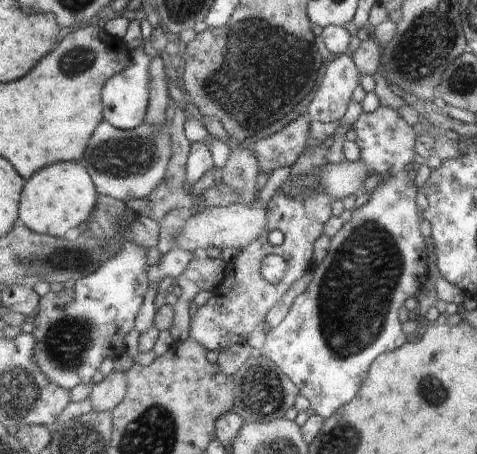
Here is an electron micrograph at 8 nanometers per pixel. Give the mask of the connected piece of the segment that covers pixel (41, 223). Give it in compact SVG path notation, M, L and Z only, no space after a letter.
M74 161L54 163L35 172L28 179L27 186L23 190L22 202L20 203L20 220L32 232L56 237L68 237L73 232L82 229L82 222L86 222L90 218L90 212L92 212L96 200L98 200L96 188L94 188L92 178L90 178L82 163Z

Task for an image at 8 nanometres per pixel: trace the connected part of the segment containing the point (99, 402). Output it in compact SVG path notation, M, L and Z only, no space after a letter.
M112 371L106 378L99 378L87 397L93 410L111 412L126 398L128 376L126 371Z

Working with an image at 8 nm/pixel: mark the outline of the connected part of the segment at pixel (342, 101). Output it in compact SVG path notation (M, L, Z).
M350 53L330 59L320 88L308 104L306 115L310 120L333 123L344 118L352 90L358 86L358 69Z

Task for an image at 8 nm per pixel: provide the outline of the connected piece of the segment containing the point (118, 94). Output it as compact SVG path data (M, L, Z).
M144 46L131 51L131 66L111 79L103 88L104 112L106 122L122 130L130 130L140 126L147 118L147 108L150 106L150 80L148 66L151 66L148 56L144 54Z

